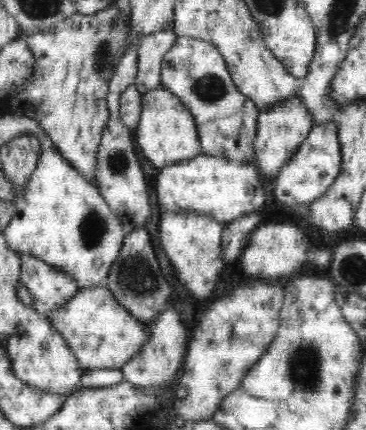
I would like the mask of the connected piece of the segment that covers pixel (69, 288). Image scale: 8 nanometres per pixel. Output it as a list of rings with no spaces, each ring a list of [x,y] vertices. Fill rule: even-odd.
[[[21,253],[20,280],[32,295],[34,310],[46,316],[66,304],[77,292],[78,283],[64,271],[36,258]]]

